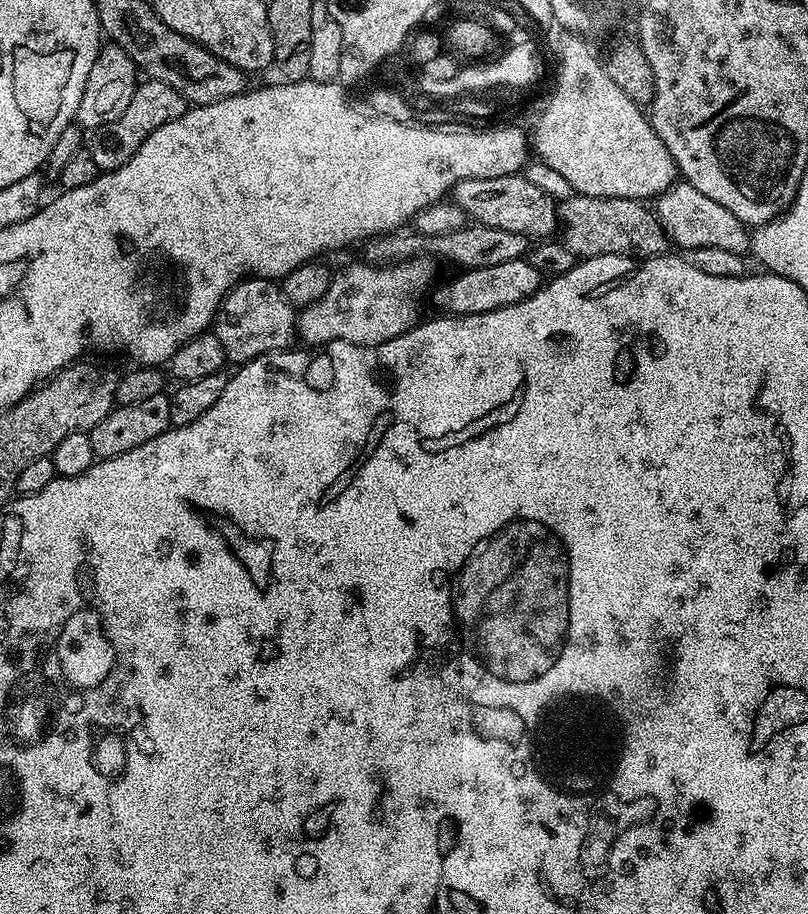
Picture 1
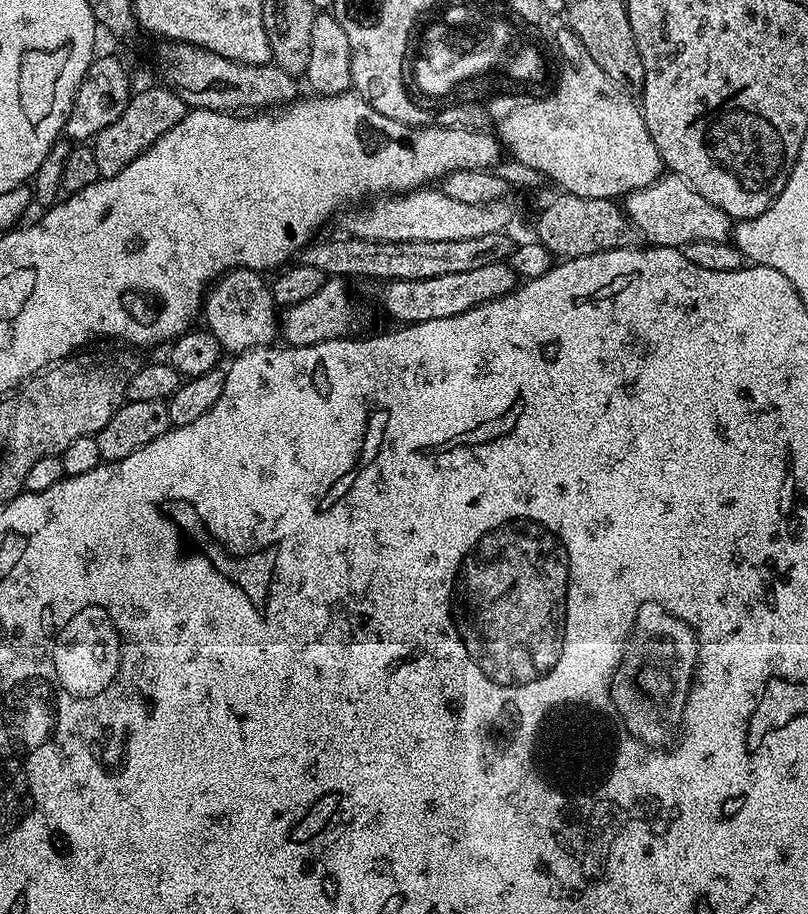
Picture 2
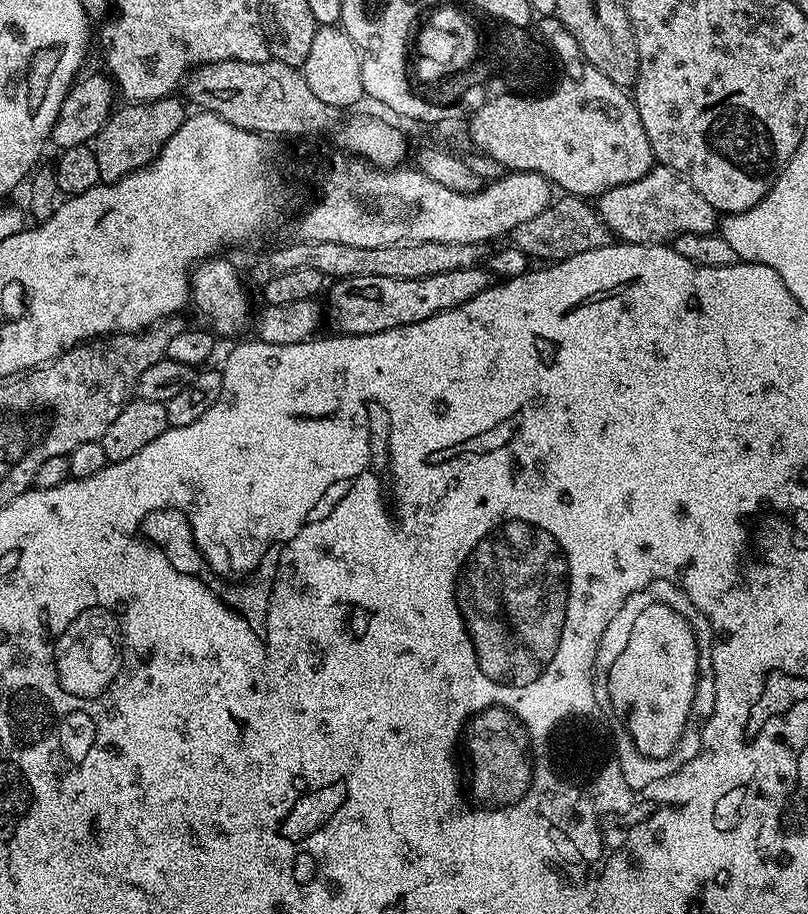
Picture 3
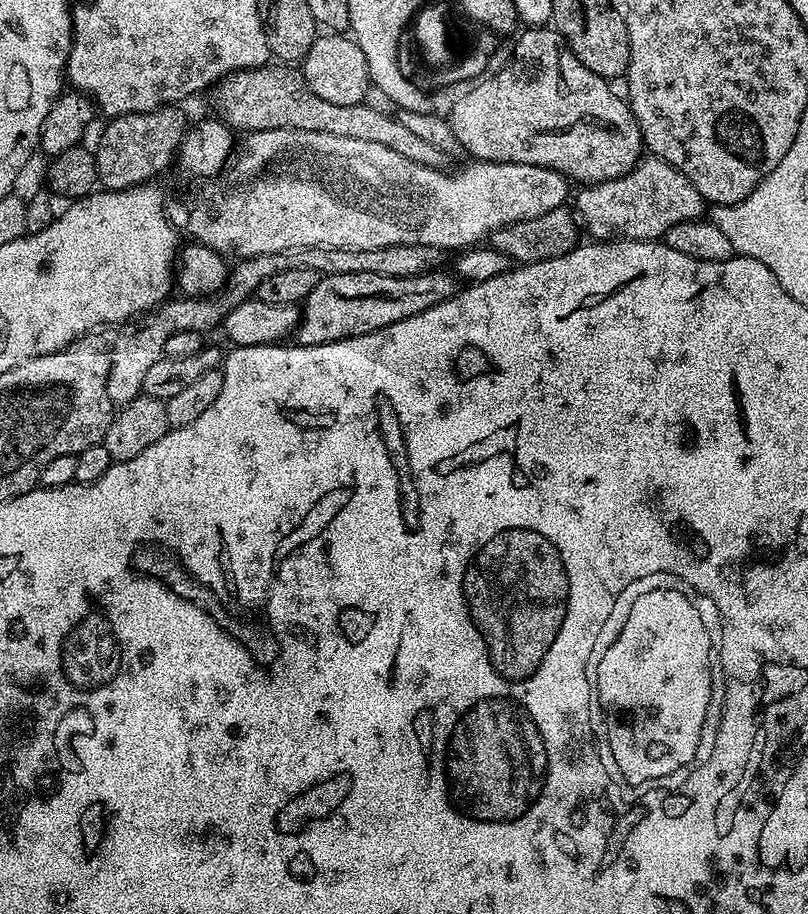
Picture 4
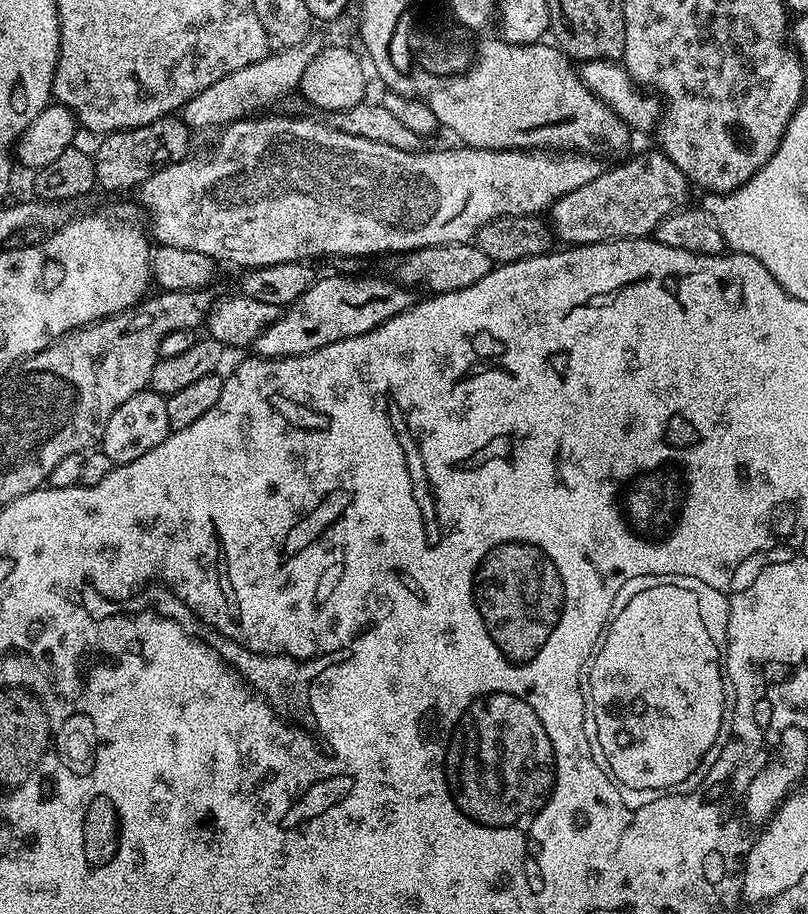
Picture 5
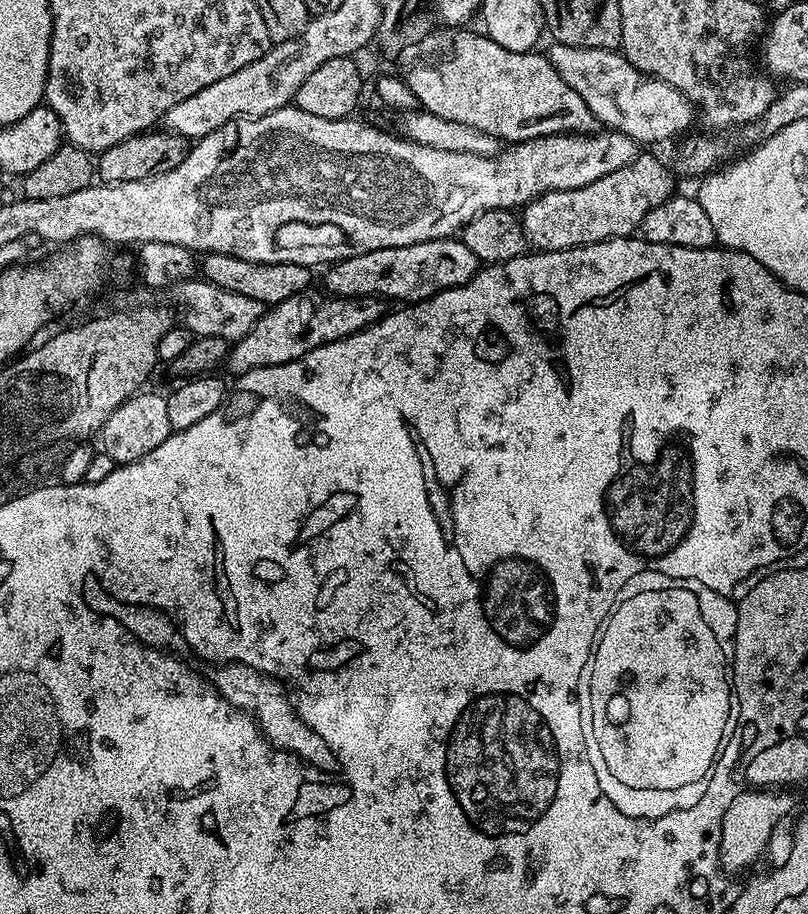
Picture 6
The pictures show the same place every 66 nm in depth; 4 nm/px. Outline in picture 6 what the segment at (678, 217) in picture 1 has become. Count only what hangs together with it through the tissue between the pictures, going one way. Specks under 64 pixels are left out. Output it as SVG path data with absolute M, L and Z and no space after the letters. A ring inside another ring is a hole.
M637 154L634 162L622 166L622 170L614 170L614 174L606 174L606 178L598 178L598 182L590 182L590 186L554 190L525 204L519 217L520 225L529 245L541 252L561 252L616 236L632 236L654 206L662 206L662 202L674 195L672 178L667 163L664 165L656 156Z

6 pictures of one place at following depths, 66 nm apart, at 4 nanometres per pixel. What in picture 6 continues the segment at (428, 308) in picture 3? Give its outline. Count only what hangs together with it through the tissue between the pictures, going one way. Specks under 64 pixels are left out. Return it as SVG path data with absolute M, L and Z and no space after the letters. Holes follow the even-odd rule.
M320 290L299 292L294 294L294 298L286 298L286 302L271 305L260 315L258 322L250 326L250 334L229 347L226 368L232 371L233 377L237 377L246 374L251 368L294 362L318 346L338 342L368 328L385 312L385 301L379 296L334 296Z

